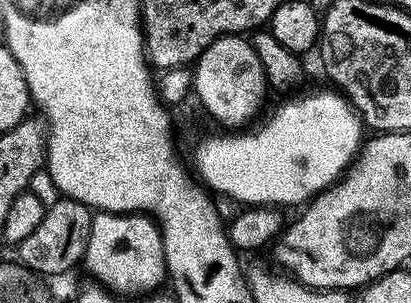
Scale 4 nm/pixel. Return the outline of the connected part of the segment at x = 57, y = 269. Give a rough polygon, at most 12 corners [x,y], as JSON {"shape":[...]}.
{"shape":[[69,198],[16,246],[42,278],[83,263],[95,213]]}

